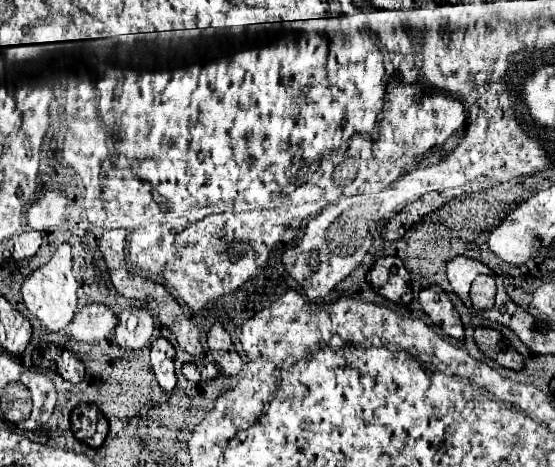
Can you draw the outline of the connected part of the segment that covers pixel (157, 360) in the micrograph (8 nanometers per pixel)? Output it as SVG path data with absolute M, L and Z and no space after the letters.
M158 337L152 343L150 357L152 357L154 375L156 375L158 383L160 383L160 387L164 391L172 391L176 387L176 367L174 367L176 351L174 351L174 347L164 337Z

